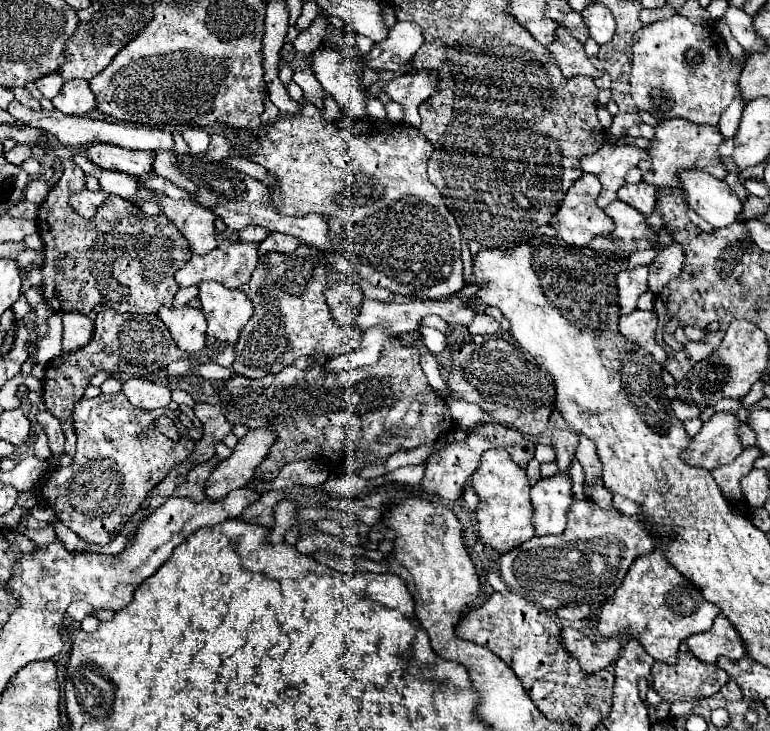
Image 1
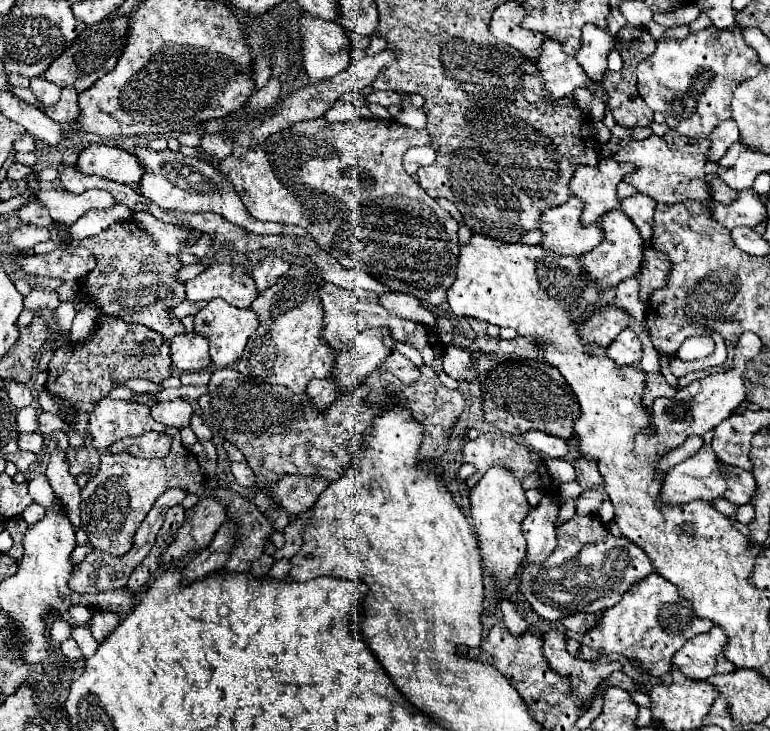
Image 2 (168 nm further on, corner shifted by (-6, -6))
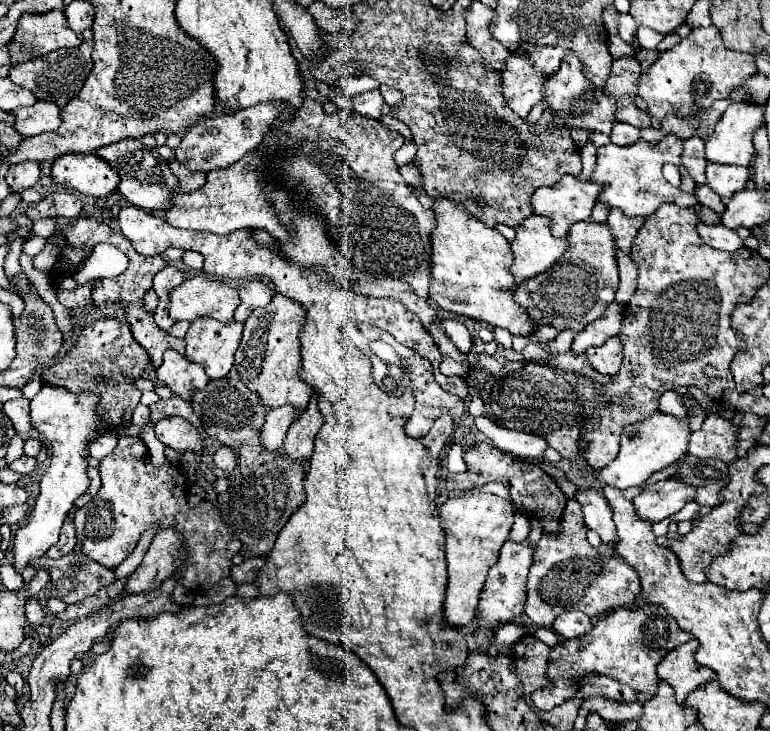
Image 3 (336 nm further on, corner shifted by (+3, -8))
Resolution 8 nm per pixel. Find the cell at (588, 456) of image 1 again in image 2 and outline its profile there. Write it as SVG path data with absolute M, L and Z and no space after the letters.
M589 488L589 490L585 490L585 492L575 500L577 516L597 514L597 510L599 510L601 504L603 504L603 500L605 500L603 488Z

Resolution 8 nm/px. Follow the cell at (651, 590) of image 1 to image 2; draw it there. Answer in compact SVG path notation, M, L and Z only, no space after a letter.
M651 572L645 580L633 584L617 606L603 612L599 624L583 636L579 658L593 660L593 652L617 652L641 662L641 668L661 682L671 682L671 660L675 652L693 636L709 632L711 626L715 624L699 618L693 606L679 596L679 590L669 580L663 580L657 572Z

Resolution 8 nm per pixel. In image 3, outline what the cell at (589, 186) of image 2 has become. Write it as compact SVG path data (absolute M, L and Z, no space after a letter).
M566 174L554 186L538 188L530 198L530 206L534 214L552 220L550 230L554 238L564 238L574 222L590 218L600 190L594 182L580 182Z

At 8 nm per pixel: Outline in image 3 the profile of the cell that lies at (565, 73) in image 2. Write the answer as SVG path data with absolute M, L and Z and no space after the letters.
M508 56L506 66L500 72L502 96L512 108L512 112L520 118L526 118L534 104L542 100L542 86L546 78L542 78L530 58L526 56Z

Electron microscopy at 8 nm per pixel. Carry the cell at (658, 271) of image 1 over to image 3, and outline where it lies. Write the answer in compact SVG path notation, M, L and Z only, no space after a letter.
M620 250L616 252L618 260L618 274L620 274L620 288L616 292L616 302L618 304L628 304L630 296L636 292L636 280L638 280L638 268L632 262L628 254L622 254Z

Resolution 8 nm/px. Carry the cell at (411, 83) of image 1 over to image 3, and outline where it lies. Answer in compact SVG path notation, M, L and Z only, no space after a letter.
M370 90L370 92L352 96L352 110L356 110L358 114L376 118L376 120L382 118L382 104L384 104L384 98L378 90Z

